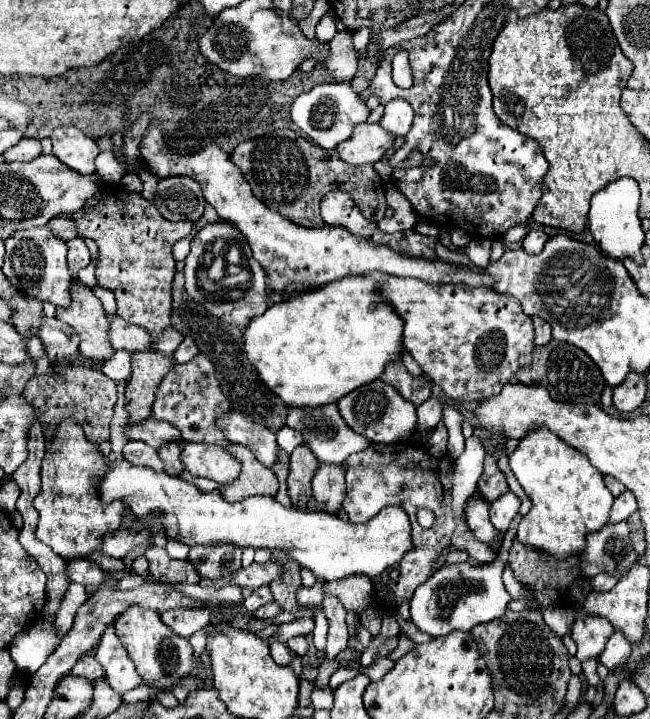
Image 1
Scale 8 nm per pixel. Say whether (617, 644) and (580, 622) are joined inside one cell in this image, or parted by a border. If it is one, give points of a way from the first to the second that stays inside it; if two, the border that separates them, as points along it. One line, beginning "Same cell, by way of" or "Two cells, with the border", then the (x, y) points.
Two cells, with the border (598, 659), (599, 656), (603, 653), (607, 640), (611, 637), (611, 634), (614, 632), (614, 629)

